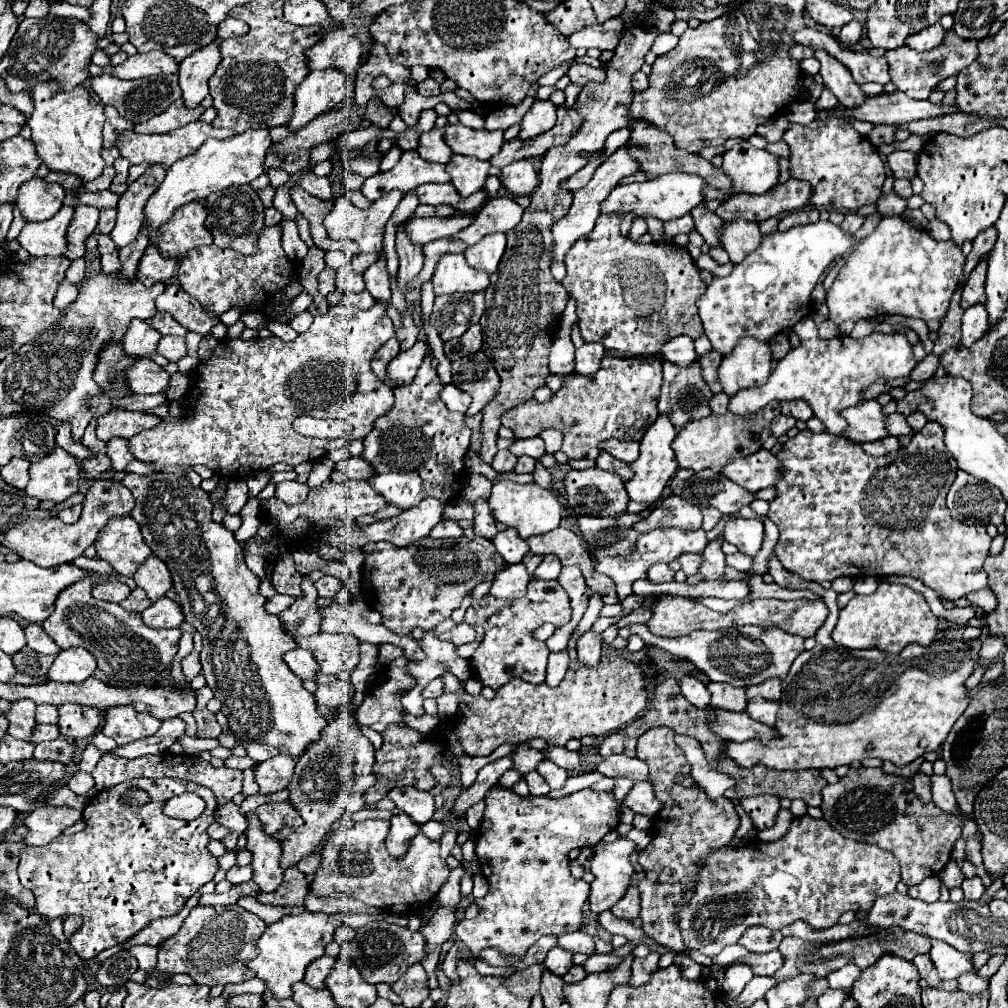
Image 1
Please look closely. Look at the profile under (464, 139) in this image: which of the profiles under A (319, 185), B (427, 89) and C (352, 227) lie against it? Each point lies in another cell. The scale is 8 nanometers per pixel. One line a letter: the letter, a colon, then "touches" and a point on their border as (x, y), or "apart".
A: apart
B: apart
C: apart

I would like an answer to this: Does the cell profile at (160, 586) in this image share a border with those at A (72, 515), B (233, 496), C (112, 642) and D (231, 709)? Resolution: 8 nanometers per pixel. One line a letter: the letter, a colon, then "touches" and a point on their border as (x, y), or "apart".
A: apart
B: apart
C: apart
D: touches (167, 568)

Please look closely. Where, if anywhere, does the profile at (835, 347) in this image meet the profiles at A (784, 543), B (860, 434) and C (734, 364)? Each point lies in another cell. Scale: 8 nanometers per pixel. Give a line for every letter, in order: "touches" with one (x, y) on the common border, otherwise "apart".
A: touches (832, 434)
B: touches (845, 417)
C: touches (753, 387)

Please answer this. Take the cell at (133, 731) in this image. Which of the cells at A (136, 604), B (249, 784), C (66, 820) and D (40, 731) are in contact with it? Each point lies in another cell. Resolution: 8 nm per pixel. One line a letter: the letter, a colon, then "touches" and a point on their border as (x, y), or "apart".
A: apart
B: apart
C: apart
D: apart

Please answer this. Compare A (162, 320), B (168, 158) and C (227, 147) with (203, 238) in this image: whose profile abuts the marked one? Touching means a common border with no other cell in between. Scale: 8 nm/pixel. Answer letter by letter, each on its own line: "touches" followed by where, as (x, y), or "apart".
A: apart
B: apart
C: touches (173, 215)

